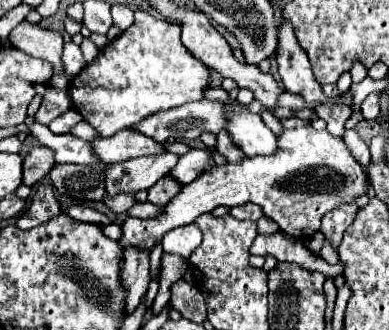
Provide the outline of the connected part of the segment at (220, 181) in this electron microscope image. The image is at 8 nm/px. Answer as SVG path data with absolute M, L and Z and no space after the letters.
M295 128L283 130L277 138L279 150L273 156L245 158L239 164L215 166L203 172L191 184L187 184L167 206L165 216L141 220L125 218L123 238L119 244L153 248L161 236L177 226L191 224L203 212L211 212L217 206L239 206L239 204L259 204L263 214L279 224L281 232L307 240L321 228L321 218L325 212L337 208L339 204L351 204L355 198L365 196L369 188L369 176L359 160L347 148L343 136L333 136L327 130Z

